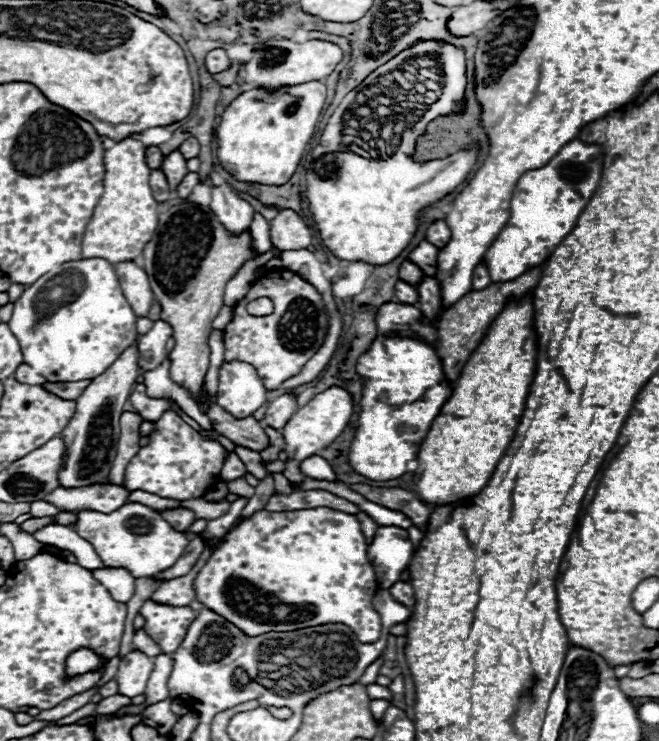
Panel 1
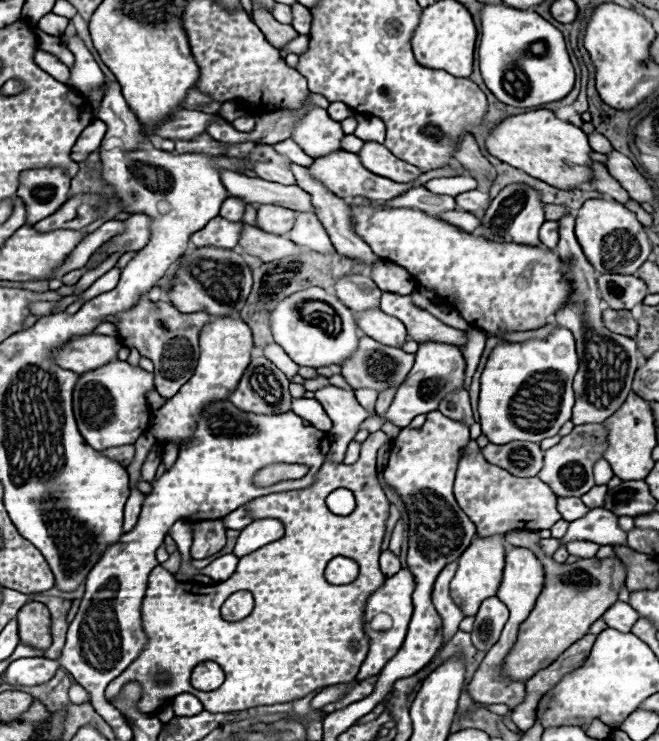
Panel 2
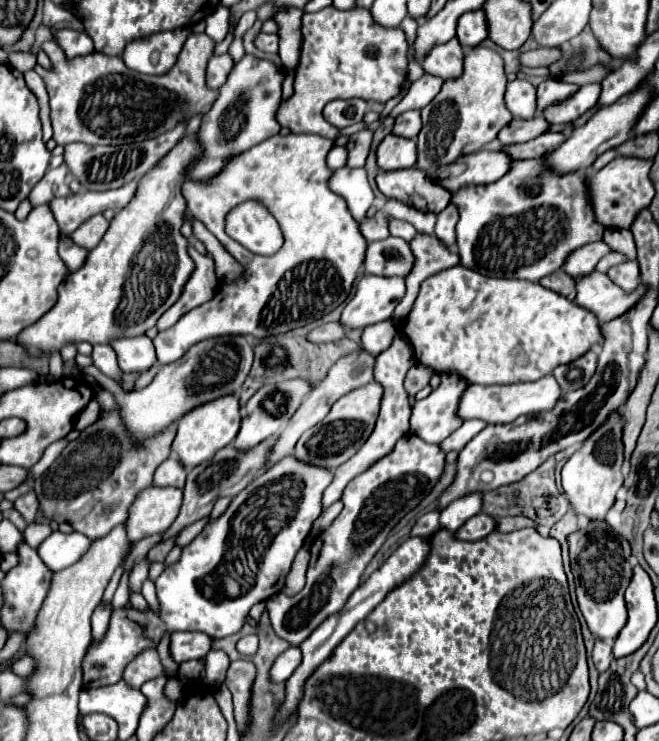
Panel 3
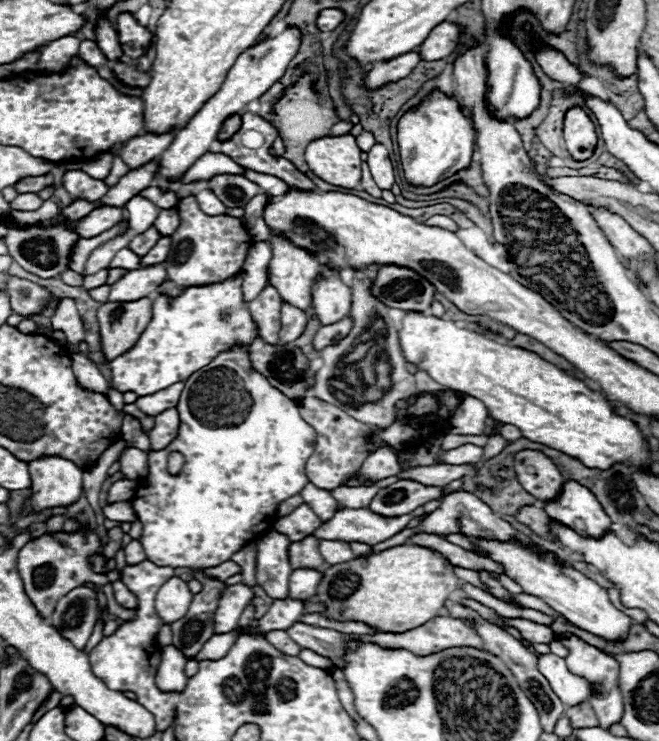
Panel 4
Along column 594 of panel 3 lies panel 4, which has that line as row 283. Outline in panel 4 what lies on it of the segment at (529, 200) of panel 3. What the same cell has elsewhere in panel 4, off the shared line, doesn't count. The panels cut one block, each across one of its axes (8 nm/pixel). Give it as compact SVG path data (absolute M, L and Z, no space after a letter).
M240 276L212 286L186 288L186 292L176 298L156 296L152 300L152 320L142 336L128 352L110 362L110 384L120 392L132 390L138 396L154 394L176 382L184 382L192 372L204 368L218 352L228 350L232 344L250 344L256 332L258 326L244 308Z

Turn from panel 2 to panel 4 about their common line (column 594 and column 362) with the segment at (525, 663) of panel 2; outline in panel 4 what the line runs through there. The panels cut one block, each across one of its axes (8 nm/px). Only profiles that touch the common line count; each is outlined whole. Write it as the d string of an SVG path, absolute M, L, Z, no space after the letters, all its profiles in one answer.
M400 544L368 558L334 564L324 570L316 600L328 606L330 620L356 620L380 632L406 632L438 616L450 592L460 586L454 566L436 550L418 544Z

